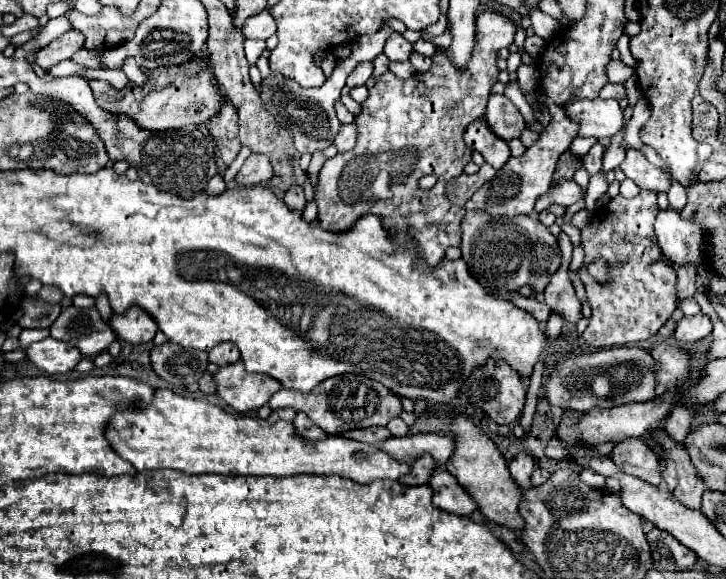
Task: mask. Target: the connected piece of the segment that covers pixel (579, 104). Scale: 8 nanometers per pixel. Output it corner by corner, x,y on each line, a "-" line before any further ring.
575,99
563,105
565,115
579,123
579,137
613,137
623,127
623,111
615,99

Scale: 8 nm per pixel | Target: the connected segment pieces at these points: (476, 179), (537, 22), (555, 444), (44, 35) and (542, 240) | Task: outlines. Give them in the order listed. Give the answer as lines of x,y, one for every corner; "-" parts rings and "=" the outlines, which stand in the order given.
485,163
475,175
459,175
459,177
451,179
451,181
447,183
445,195
447,195
447,199
449,199
453,205
461,205
461,207
463,207
463,205
473,197
473,193
475,193
485,181
489,181
493,175
495,175
495,169
=
531,9
531,11
529,11
529,17
531,17
531,25
533,25
535,33
537,33
539,37
543,37
545,41
549,41
549,39
559,31
559,27
561,27
557,19
541,13
539,9
=
553,437
545,449
545,455
554,460
569,460
569,453
566,449
561,448
558,440
=
65,15
57,17
57,19
49,19
49,23
43,27
43,31
35,39
31,39
25,45
17,47
13,59
25,59
29,53
35,53
35,51
43,49
45,45
49,45
53,39
57,39
59,35
63,35
69,29
71,29
71,23
69,23
69,19
=
467,211
461,227
463,227
463,259
469,267
469,273
489,291
489,293
505,293
517,291
523,285
529,285
535,293
541,293
551,275
561,265
561,249
557,237
539,221
537,215
529,217
501,217
493,219
485,213

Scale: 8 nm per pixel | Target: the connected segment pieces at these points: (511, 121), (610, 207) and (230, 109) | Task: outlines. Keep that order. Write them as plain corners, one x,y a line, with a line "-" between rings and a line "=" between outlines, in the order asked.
491,95
487,103
485,123
503,141
517,139
525,129
525,121
517,107
505,95
=
641,191
633,199
615,197
601,205
597,213
593,213
591,221
581,229
585,265
595,257
605,257
611,265
611,283
607,285
599,285
593,277
589,277
585,265
579,269
579,279
585,285
587,299
593,309
589,327
581,337
595,349
647,341
677,309
675,271
673,267
665,267
665,263
661,263
661,251
657,251
657,241
653,235
657,213
657,193
=
227,99
221,103
219,113
213,119
209,119
209,129
211,137
215,139
221,151
223,163
229,165
237,157
241,143
237,139
237,111

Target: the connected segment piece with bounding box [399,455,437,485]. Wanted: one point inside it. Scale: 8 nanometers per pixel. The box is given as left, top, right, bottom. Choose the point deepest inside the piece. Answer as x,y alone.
421,470

